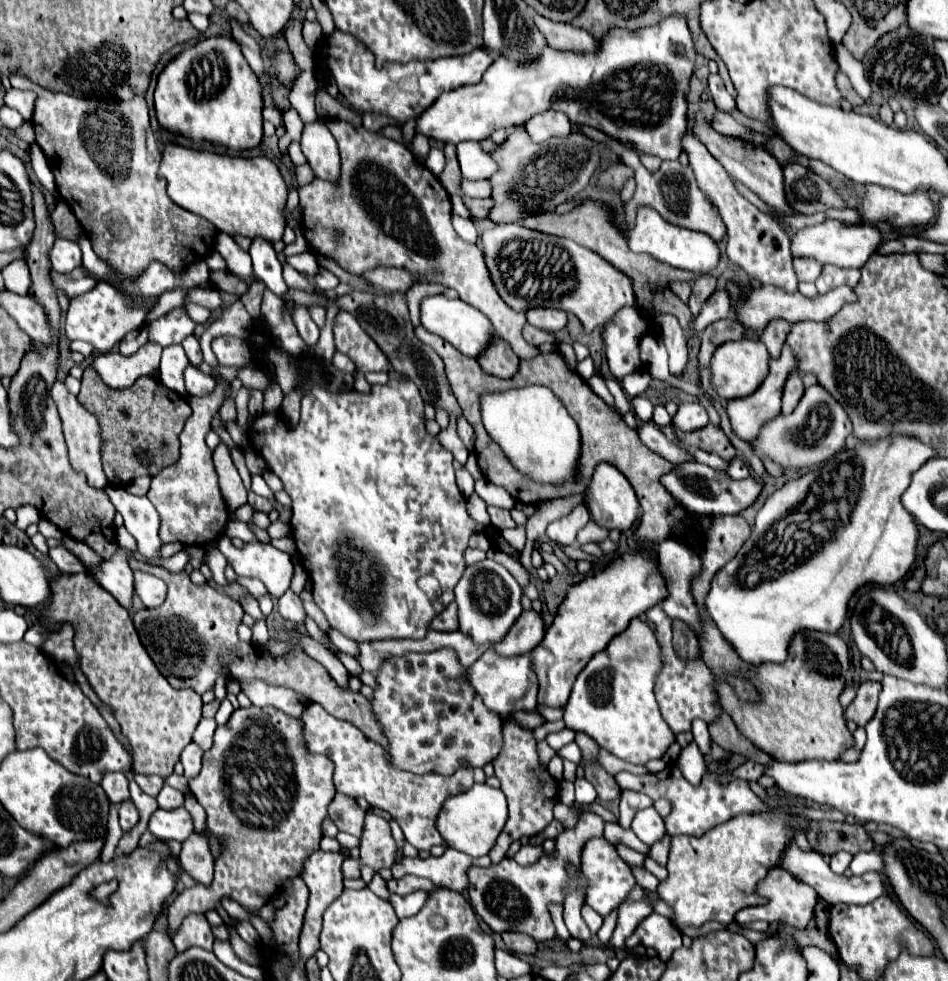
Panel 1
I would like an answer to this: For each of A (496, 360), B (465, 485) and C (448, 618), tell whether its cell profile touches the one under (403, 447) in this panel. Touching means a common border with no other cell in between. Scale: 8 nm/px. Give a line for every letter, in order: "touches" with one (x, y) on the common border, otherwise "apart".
A: apart
B: touches (457, 485)
C: touches (437, 615)

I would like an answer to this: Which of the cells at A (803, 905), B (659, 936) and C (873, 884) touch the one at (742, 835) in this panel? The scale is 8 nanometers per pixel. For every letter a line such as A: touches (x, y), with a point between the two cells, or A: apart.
A: touches (749, 906)
B: touches (674, 924)
C: touches (784, 853)

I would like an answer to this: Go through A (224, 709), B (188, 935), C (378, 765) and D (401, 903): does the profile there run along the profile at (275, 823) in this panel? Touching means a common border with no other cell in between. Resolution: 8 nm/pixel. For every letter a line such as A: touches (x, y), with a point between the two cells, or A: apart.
A: touches (227, 720)
B: touches (183, 920)
C: touches (317, 754)
D: apart

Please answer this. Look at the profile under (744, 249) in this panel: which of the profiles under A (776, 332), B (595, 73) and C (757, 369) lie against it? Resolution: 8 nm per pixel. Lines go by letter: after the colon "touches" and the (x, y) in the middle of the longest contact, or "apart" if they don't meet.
A: apart
B: touches (681, 140)
C: apart

